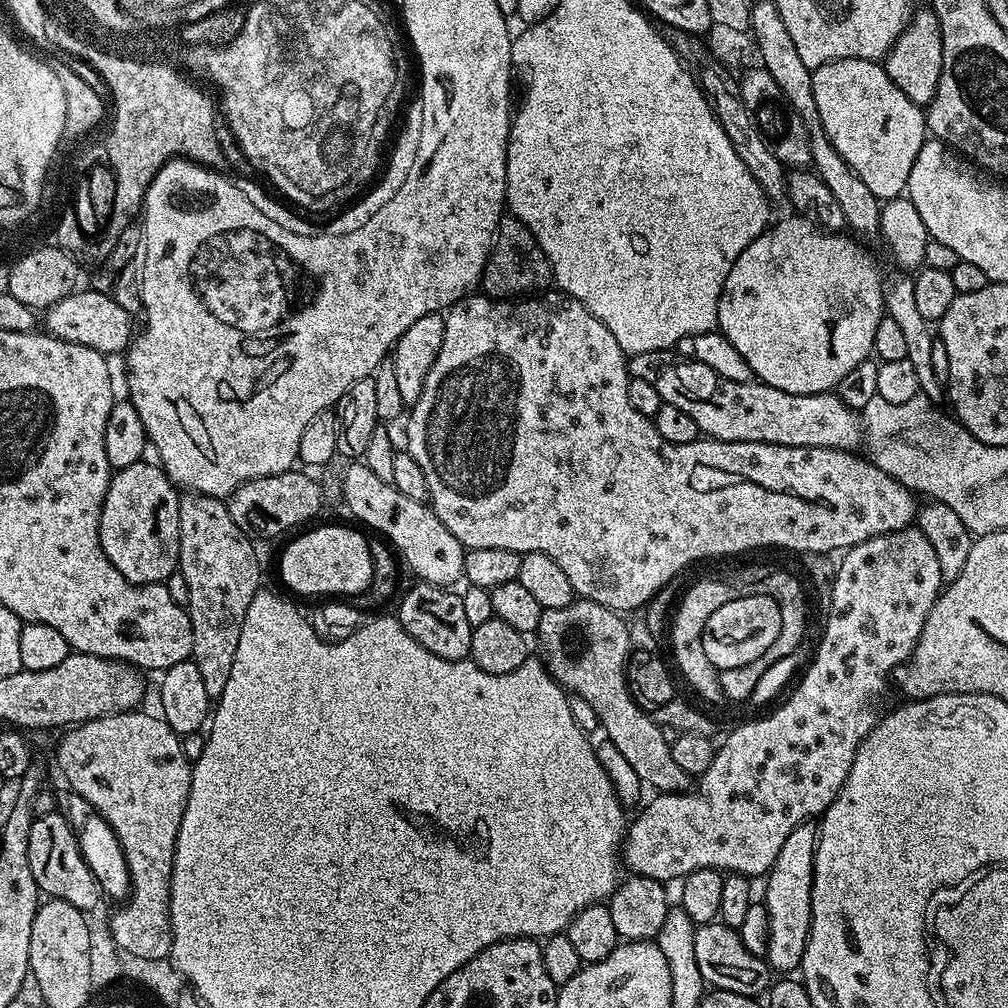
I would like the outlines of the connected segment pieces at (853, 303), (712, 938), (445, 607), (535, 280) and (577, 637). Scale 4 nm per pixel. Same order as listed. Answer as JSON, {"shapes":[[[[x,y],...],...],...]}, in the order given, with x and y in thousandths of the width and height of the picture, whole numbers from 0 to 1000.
{"shapes":[[[[789,216],[790,218],[774,218],[766,225],[763,225],[728,260],[724,272],[720,272],[720,284],[714,293],[712,300],[712,319],[710,325],[721,337],[728,342],[728,347],[744,359],[744,367],[749,376],[760,379],[769,385],[778,385],[780,391],[815,391],[818,387],[824,386],[827,379],[839,375],[843,367],[851,359],[866,352],[865,329],[871,327],[871,319],[875,313],[875,278],[873,282],[873,266],[865,259],[865,254],[857,250],[853,242],[841,242],[837,232],[819,232],[818,227],[809,223],[801,216]]],[[[709,913],[691,920],[688,931],[688,950],[699,975],[711,983],[732,985],[737,988],[757,987],[766,974],[766,963],[761,953],[740,942],[731,922],[717,914]]],[[[413,577],[410,580],[401,592],[396,592],[395,614],[398,621],[419,641],[423,641],[427,649],[435,649],[435,653],[443,655],[461,654],[466,648],[468,622],[466,617],[462,617],[462,608],[458,606],[456,587],[436,579]]],[[[507,212],[497,214],[480,265],[479,293],[487,294],[490,298],[520,296],[533,288],[543,287],[548,281],[548,265],[530,232],[513,214]]],[[[570,594],[565,601],[558,601],[554,605],[542,603],[534,617],[530,631],[536,634],[538,654],[548,674],[563,685],[568,691],[576,690],[587,701],[589,709],[595,713],[599,721],[601,734],[608,737],[613,745],[625,756],[629,767],[633,768],[636,779],[643,778],[652,787],[681,786],[688,781],[688,774],[676,764],[669,756],[667,739],[658,734],[655,719],[648,716],[644,710],[632,700],[627,686],[623,684],[623,623],[619,620],[620,612],[614,607],[606,607],[601,601],[593,601],[593,597]]]]}

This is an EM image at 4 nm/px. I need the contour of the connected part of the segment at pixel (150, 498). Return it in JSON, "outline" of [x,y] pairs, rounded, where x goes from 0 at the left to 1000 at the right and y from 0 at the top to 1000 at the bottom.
{"outline":[[[144,454],[133,458],[133,462],[125,462],[112,467],[111,477],[107,480],[105,494],[101,498],[99,511],[99,541],[109,554],[113,565],[121,569],[131,579],[161,579],[171,572],[179,559],[179,493],[176,481],[165,471],[158,459]]]}

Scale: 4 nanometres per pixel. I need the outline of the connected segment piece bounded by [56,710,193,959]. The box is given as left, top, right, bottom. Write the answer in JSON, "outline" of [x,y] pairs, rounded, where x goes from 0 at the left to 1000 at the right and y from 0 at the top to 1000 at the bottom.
{"outline":[[[132,704],[130,706],[113,706],[106,710],[99,710],[96,714],[85,714],[82,718],[68,721],[63,727],[60,739],[56,742],[56,758],[63,765],[67,773],[66,781],[76,786],[85,796],[89,796],[91,803],[99,807],[99,810],[113,822],[119,832],[121,843],[125,847],[125,855],[131,872],[131,883],[126,893],[118,898],[119,901],[110,906],[110,923],[113,935],[121,942],[131,949],[139,950],[168,950],[171,942],[171,916],[169,915],[169,875],[171,874],[171,860],[173,859],[173,843],[177,835],[177,819],[181,819],[181,808],[185,804],[185,792],[188,788],[188,776],[190,775],[191,755],[185,752],[185,748],[179,739],[180,731],[158,709],[150,710],[147,706]]]}

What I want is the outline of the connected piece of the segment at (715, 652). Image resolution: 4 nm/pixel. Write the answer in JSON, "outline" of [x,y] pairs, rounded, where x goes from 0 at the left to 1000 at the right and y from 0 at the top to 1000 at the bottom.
{"outline":[[[746,591],[722,596],[718,601],[708,605],[700,617],[700,625],[696,629],[696,641],[700,645],[700,653],[710,664],[740,661],[740,657],[748,657],[752,649],[756,649],[772,633],[776,613],[774,602],[764,591]]]}

